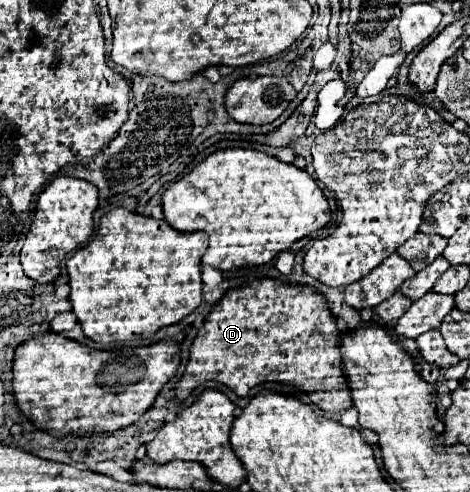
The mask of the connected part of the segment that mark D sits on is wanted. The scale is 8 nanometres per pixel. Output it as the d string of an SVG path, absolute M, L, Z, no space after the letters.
M255 279L247 287L229 289L223 299L211 309L205 325L199 329L193 345L191 357L181 375L175 393L177 399L183 401L195 387L203 381L219 381L233 389L239 397L245 397L251 387L263 381L281 381L291 383L301 391L311 395L311 401L329 413L341 413L353 407L351 391L345 385L345 377L339 371L339 349L337 349L337 321L327 307L327 299L307 285L287 285L279 279Z

